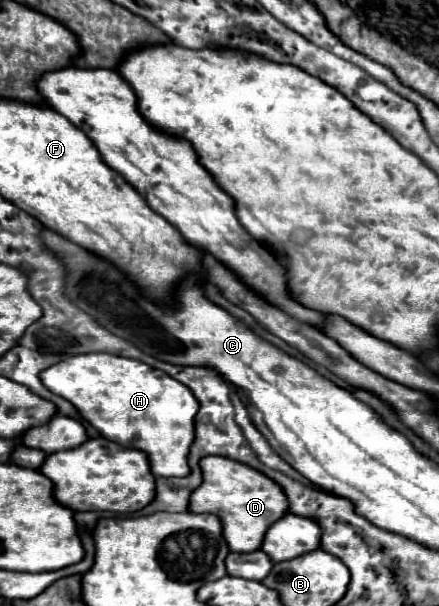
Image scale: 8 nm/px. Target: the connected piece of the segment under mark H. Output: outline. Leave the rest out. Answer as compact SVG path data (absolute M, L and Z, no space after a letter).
M92 352L78 354L46 368L46 372L42 372L42 384L56 396L72 402L82 418L102 436L146 452L154 476L172 478L190 474L186 456L194 440L198 400L190 388L162 370L154 370L140 360Z

